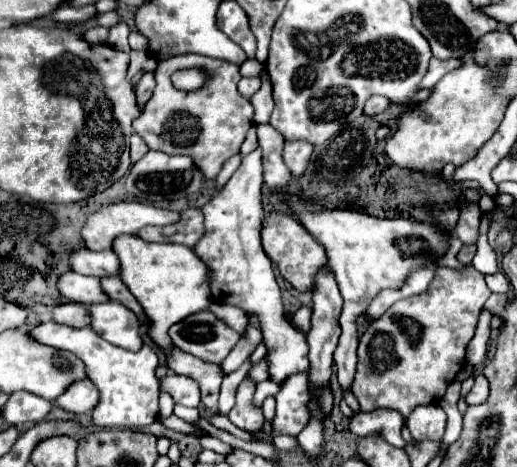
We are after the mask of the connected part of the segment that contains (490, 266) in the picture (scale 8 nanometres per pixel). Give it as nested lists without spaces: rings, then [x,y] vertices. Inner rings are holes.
[[[484,217],[482,223],[480,223],[480,239],[478,239],[478,251],[472,259],[472,265],[484,273],[484,275],[492,275],[492,273],[498,273],[500,267],[498,267],[498,261],[496,261],[496,253],[494,249],[488,245],[488,239],[486,239],[486,233],[488,233],[488,219]]]

